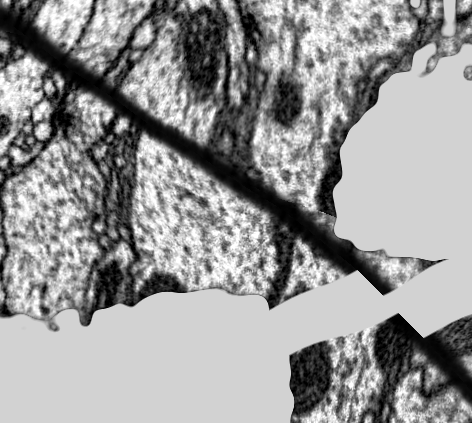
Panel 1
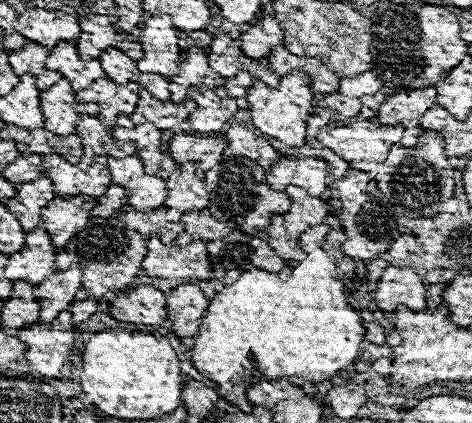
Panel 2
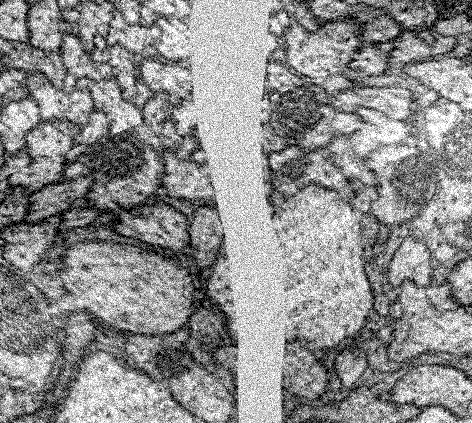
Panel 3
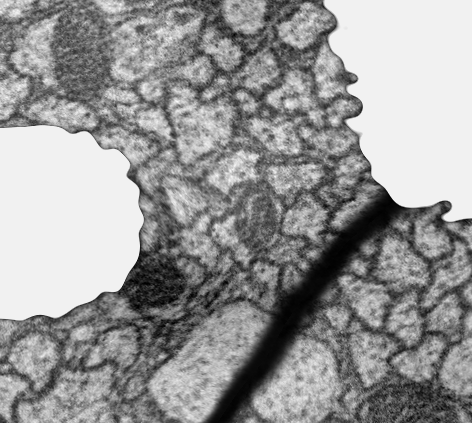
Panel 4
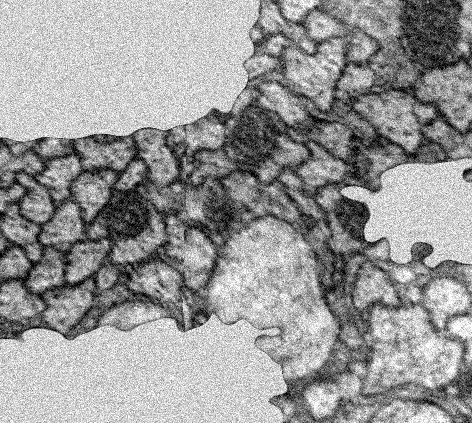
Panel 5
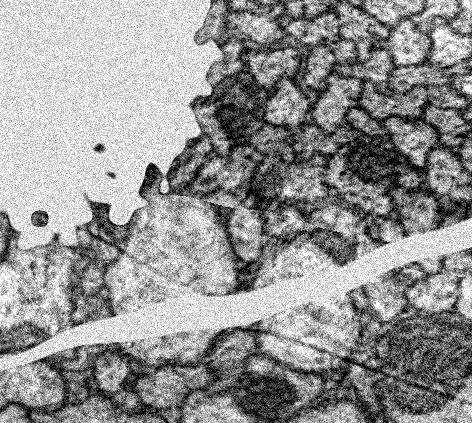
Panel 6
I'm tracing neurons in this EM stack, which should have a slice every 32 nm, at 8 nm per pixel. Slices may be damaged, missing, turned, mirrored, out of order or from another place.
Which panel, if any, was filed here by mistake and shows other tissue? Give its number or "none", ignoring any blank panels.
1

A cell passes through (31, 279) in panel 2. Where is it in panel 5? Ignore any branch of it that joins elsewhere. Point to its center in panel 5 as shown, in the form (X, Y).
(69, 227)

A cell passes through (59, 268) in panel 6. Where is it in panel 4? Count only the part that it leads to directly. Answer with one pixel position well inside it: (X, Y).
(74, 411)

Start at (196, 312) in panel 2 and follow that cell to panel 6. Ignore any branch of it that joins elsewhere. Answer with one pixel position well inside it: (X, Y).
(244, 224)

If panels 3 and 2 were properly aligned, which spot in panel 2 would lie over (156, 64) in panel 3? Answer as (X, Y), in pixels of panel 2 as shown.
(190, 138)

